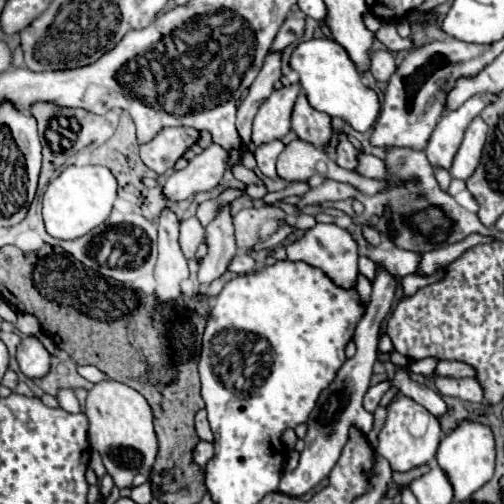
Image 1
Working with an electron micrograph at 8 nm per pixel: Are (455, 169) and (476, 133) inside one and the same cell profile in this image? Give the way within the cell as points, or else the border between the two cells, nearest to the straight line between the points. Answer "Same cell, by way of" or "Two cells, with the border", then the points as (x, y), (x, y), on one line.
Same cell, by way of (470, 151)

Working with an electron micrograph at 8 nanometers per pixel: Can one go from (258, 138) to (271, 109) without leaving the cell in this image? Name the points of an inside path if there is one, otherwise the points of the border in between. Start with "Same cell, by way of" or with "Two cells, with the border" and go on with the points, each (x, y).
Same cell, by way of (260, 122)

